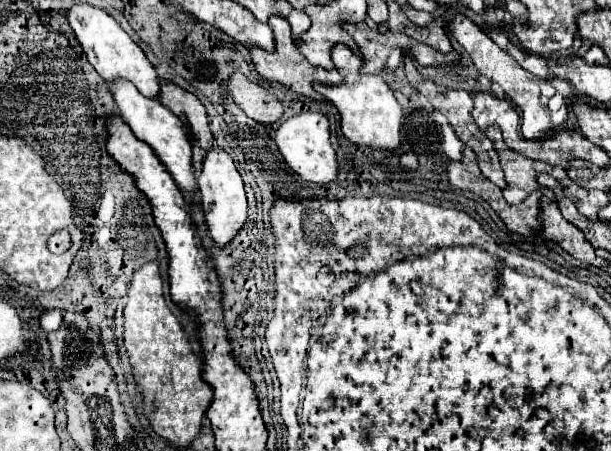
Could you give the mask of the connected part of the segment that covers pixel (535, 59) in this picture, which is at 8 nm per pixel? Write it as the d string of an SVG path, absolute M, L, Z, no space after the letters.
M528 54L528 56L526 56L526 60L522 62L522 68L526 68L528 72L532 72L534 76L538 76L538 78L542 78L542 80L552 78L552 68L550 68L548 60L546 60L546 58L542 58L542 56Z

